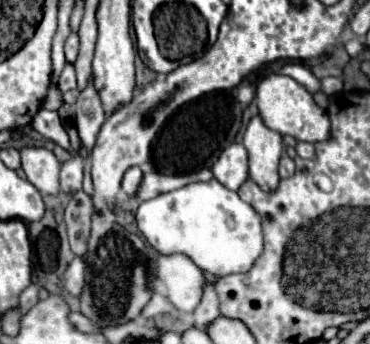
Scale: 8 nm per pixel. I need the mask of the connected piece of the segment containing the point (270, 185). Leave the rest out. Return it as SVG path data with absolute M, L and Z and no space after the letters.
M252 117L244 133L244 147L248 151L250 179L260 189L274 191L280 183L278 161L284 149L282 135L262 125L260 117Z

